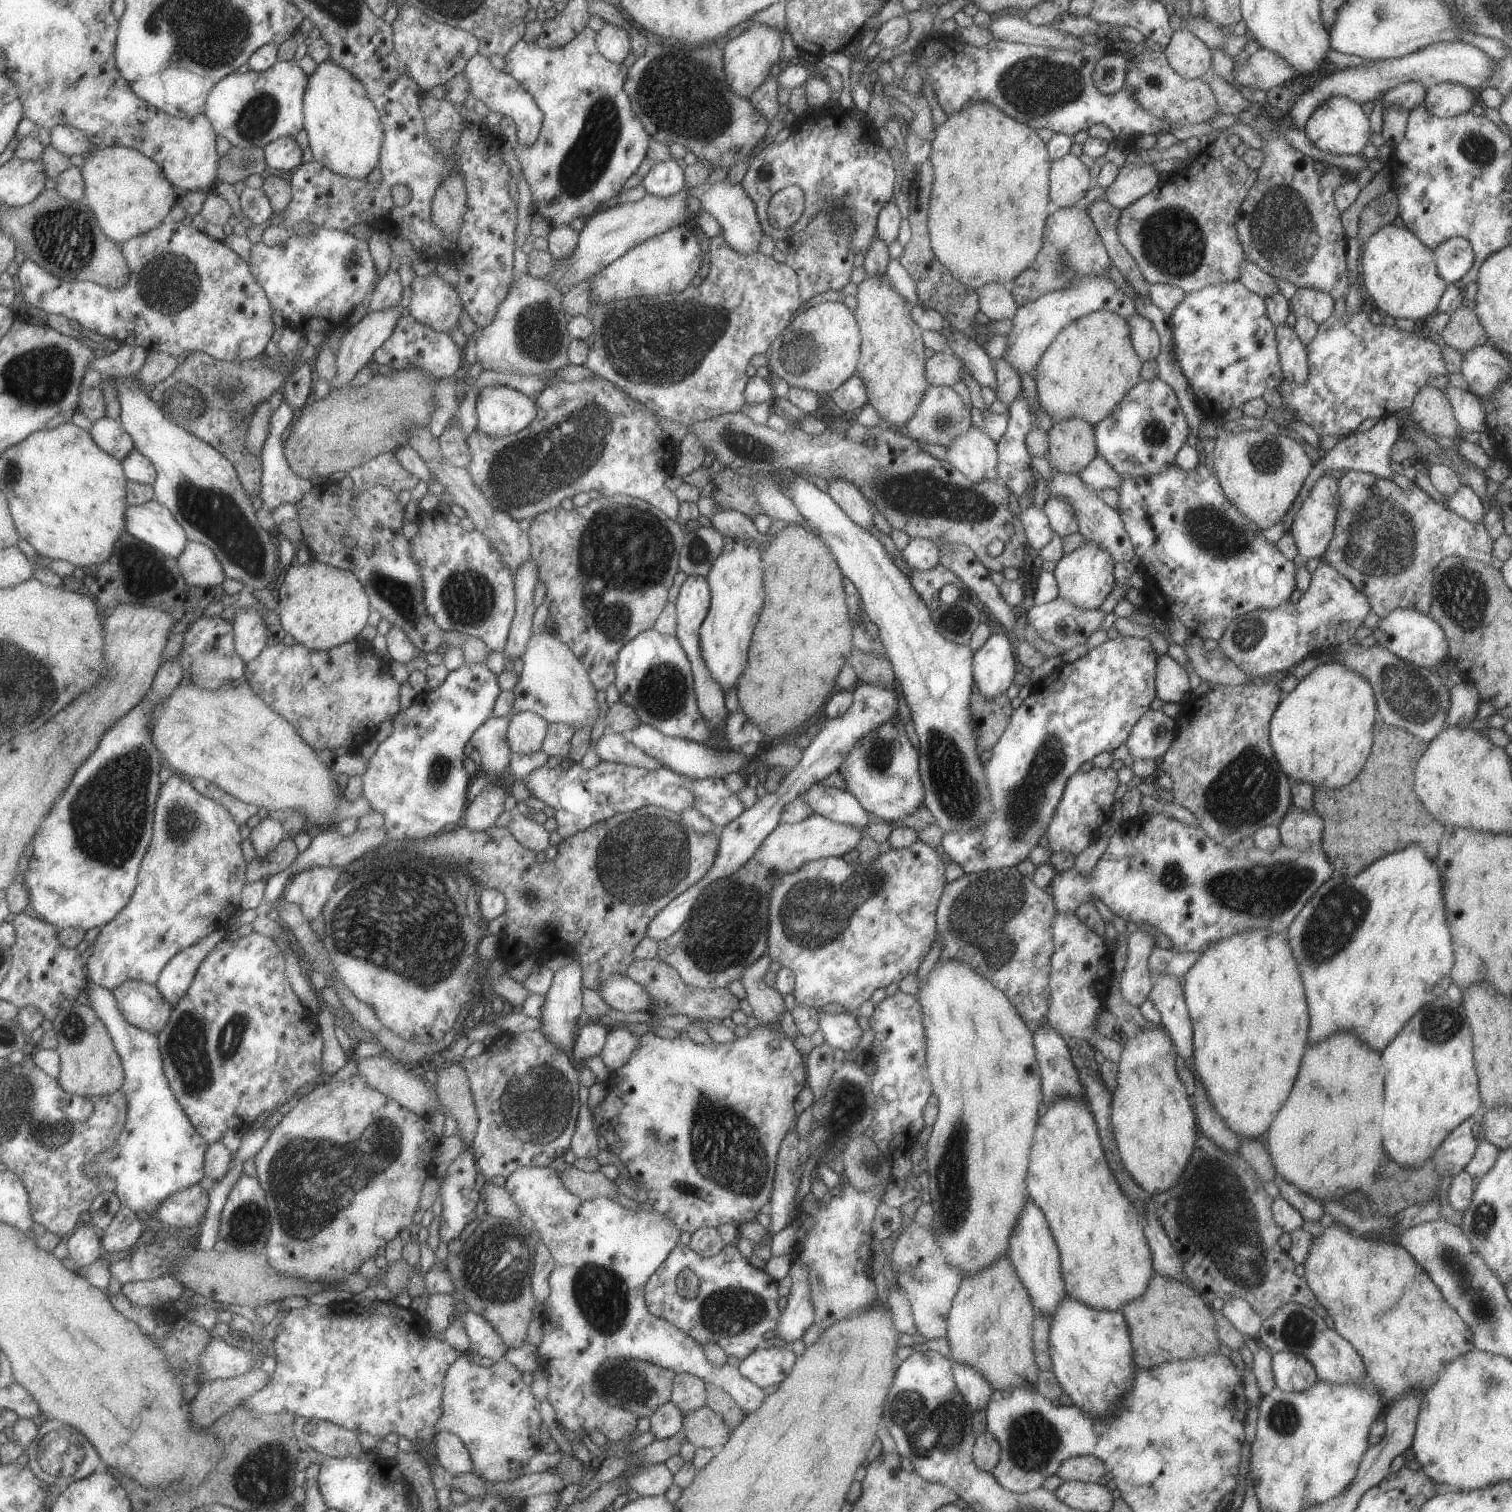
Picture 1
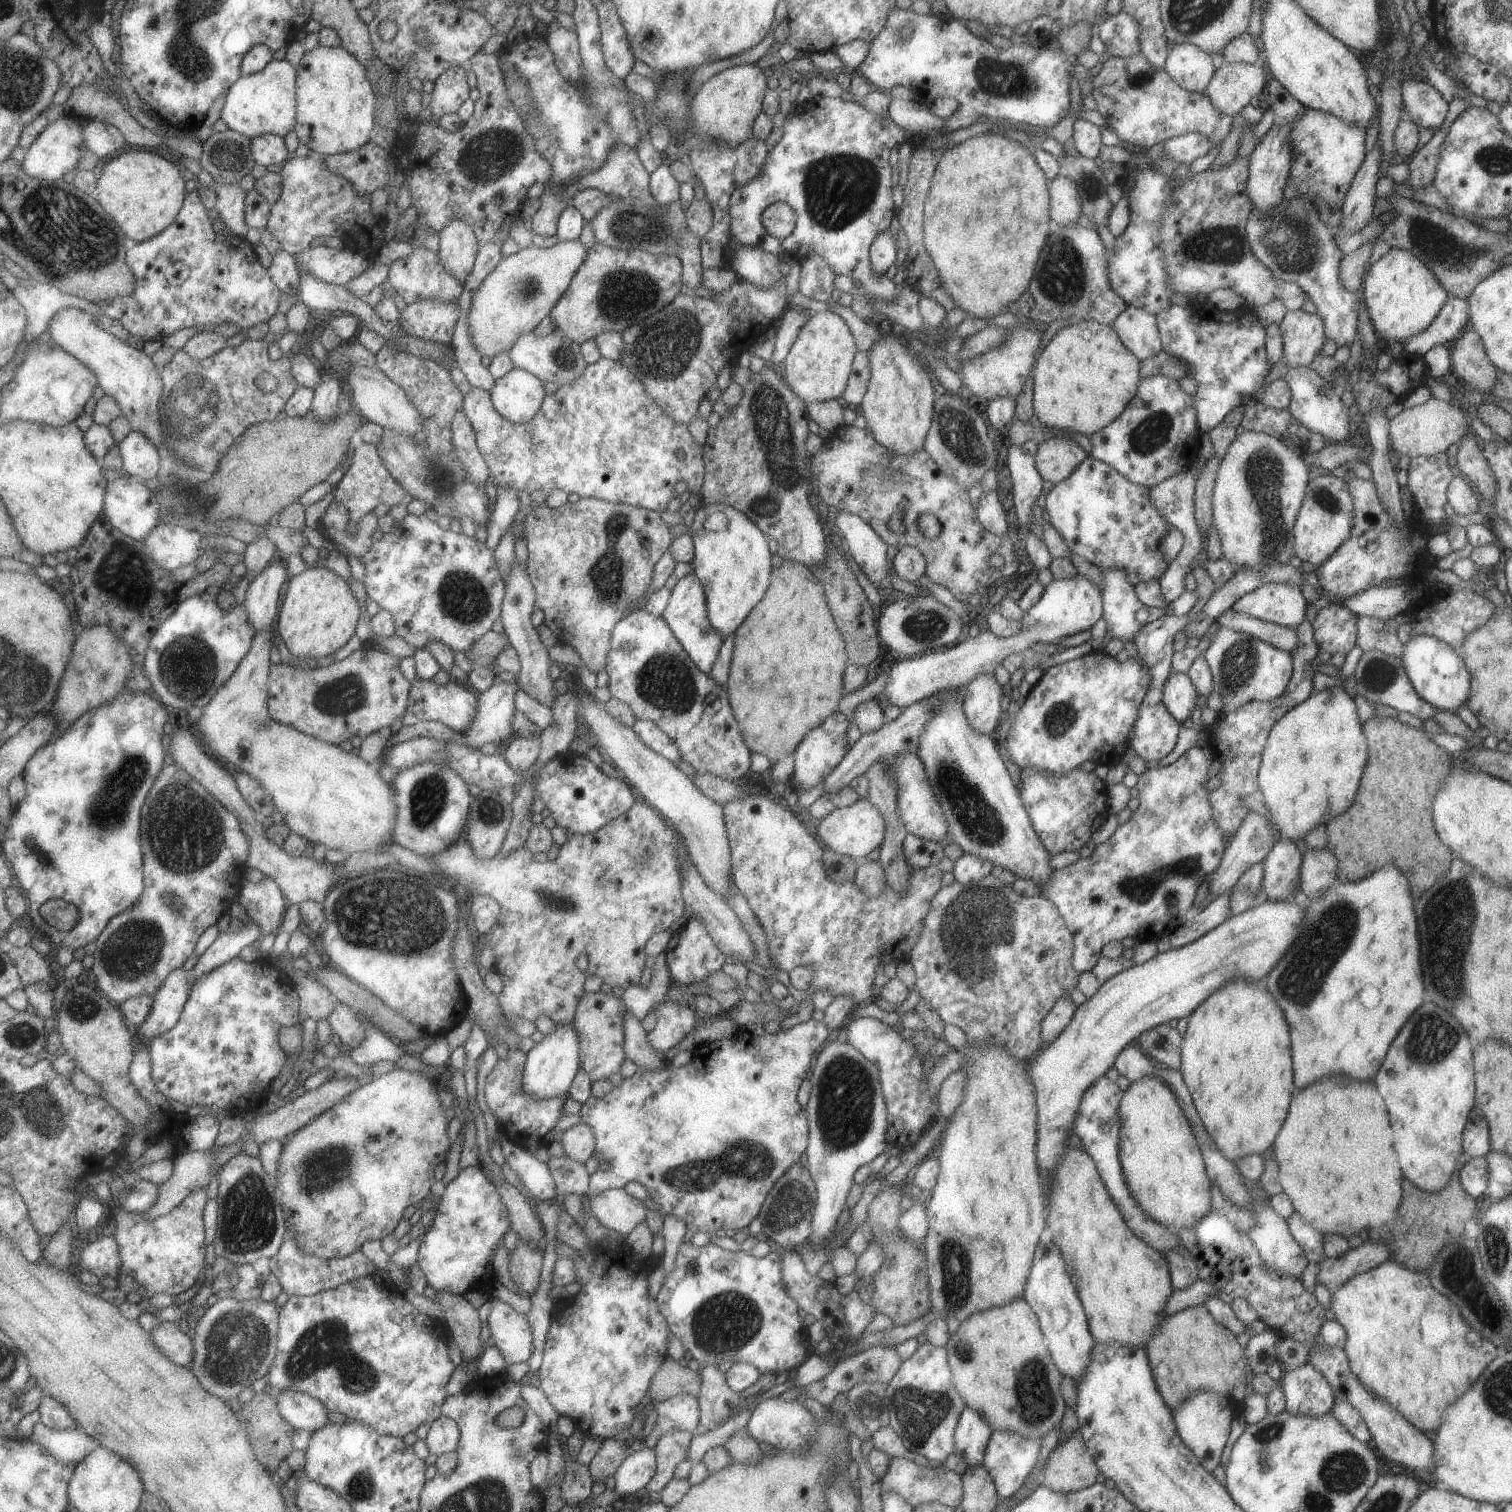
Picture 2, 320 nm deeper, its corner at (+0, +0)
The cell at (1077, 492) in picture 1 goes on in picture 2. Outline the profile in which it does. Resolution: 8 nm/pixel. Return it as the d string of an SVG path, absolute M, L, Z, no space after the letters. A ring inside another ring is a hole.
M1101 569L1104 578L1102 596L1102 618L1106 622L1106 634L1111 638L1118 638L1123 643L1133 640L1139 629L1166 614L1165 608L1145 606L1134 593L1134 586L1127 580L1119 569Z

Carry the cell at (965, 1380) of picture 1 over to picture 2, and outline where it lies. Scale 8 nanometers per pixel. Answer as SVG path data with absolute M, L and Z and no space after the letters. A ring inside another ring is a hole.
M963 1407L959 1415L953 1440L954 1452L967 1467L981 1465L992 1430L987 1421L971 1407Z

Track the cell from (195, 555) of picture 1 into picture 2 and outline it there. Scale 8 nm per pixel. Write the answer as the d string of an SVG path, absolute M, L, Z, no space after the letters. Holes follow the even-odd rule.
M161 525L143 540L143 555L152 558L159 566L173 572L176 568L195 562L204 539L197 531L180 525Z

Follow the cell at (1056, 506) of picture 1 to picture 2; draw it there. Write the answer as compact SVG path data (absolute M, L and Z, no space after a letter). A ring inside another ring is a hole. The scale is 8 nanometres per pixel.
M1087 456L1066 479L1052 485L1050 492L1045 495L1044 510L1049 516L1049 523L1071 553L1101 569L1122 570L1127 580L1135 586L1150 580L1158 581L1168 567L1160 551L1160 542L1170 530L1167 529L1164 516L1151 505L1149 491L1146 486L1132 483L1106 462Z

